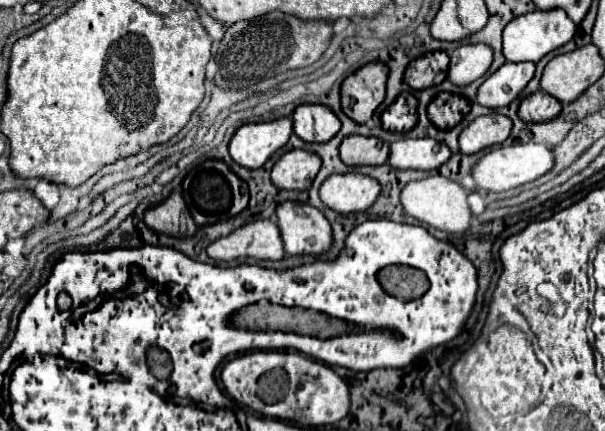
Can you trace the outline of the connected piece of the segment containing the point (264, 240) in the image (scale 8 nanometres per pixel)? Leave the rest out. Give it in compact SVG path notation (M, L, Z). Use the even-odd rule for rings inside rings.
M257 219L213 241L207 247L207 255L217 261L231 261L237 257L279 261L285 257L285 249L277 223L271 219Z

